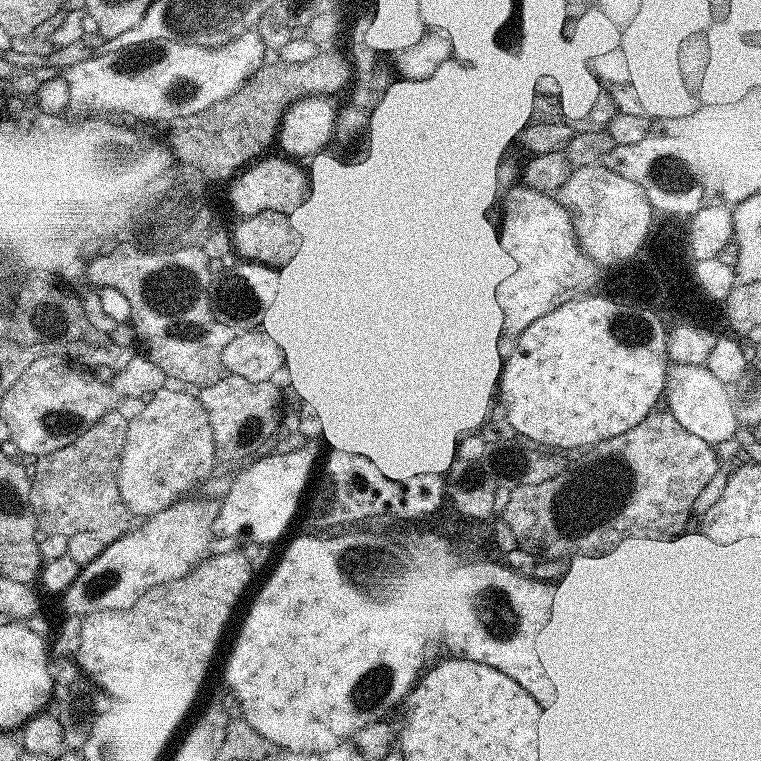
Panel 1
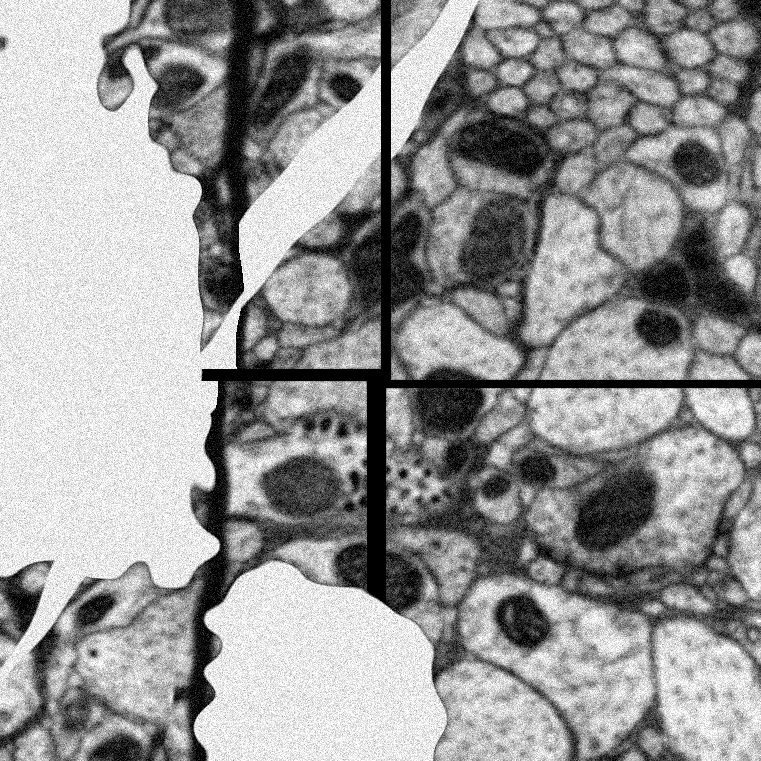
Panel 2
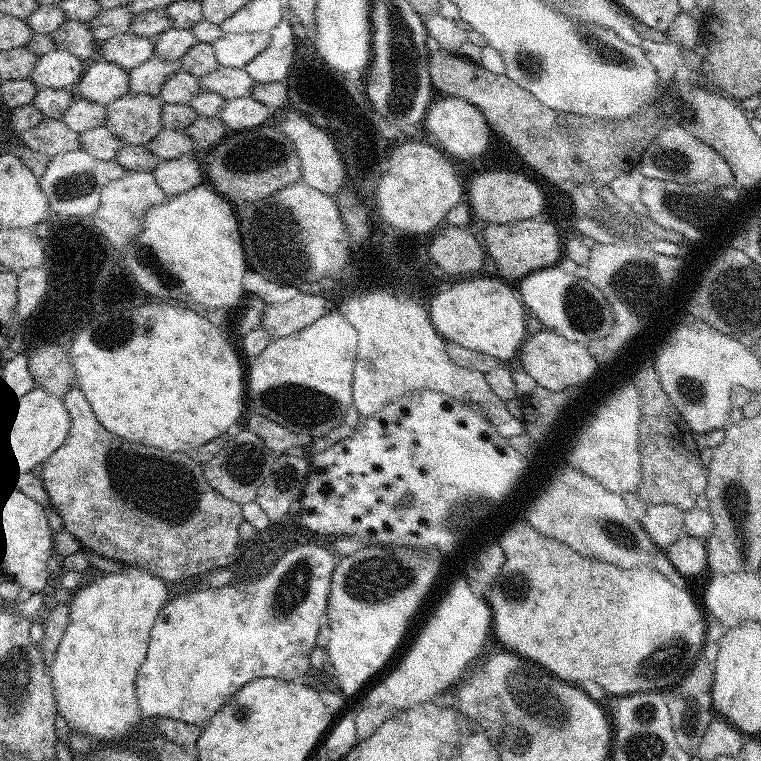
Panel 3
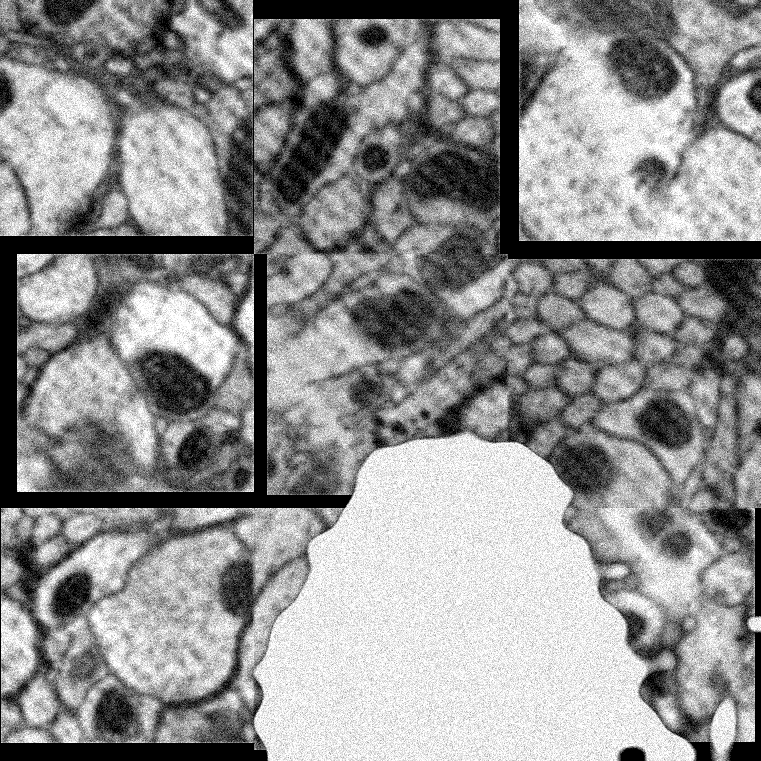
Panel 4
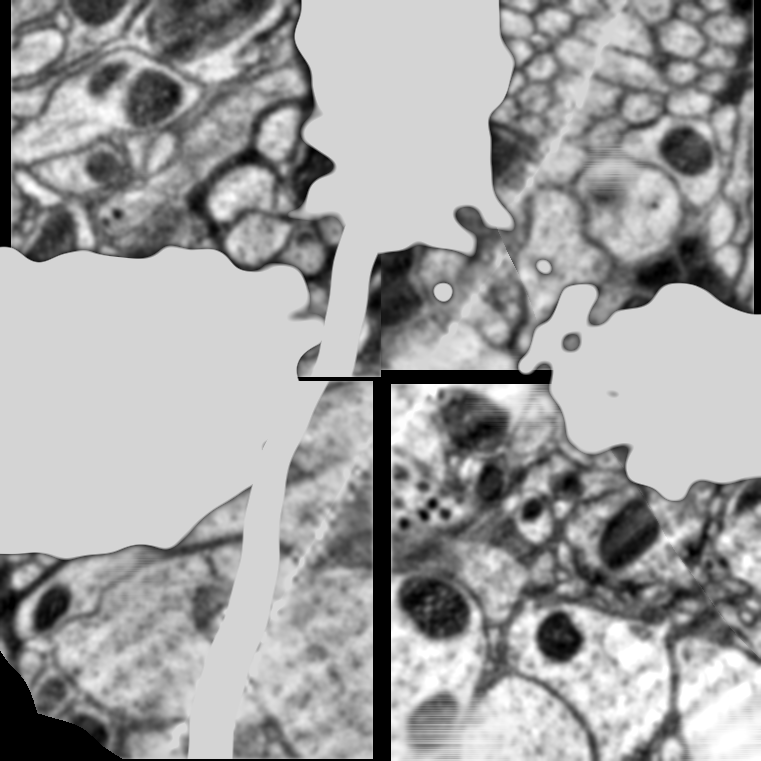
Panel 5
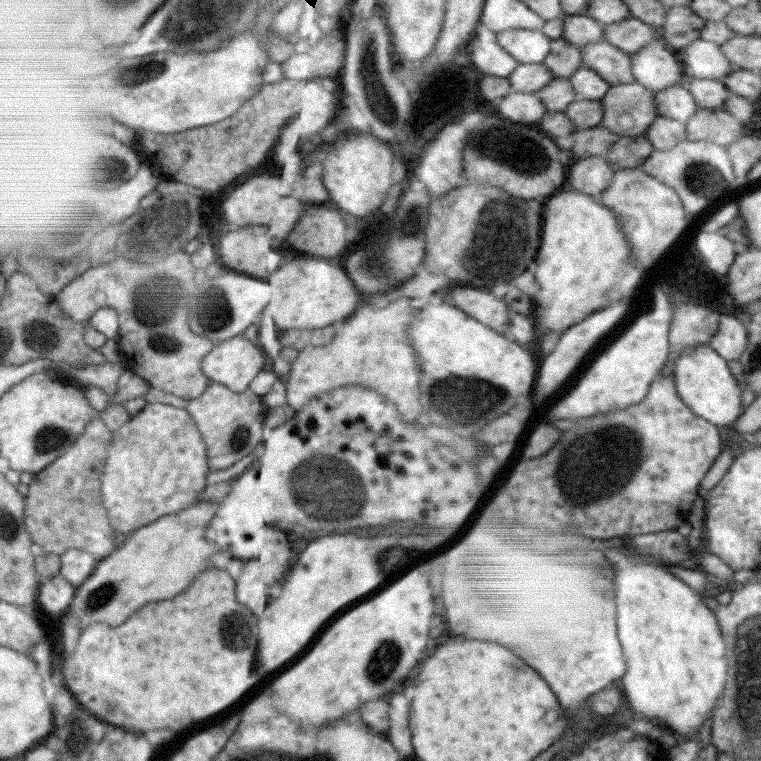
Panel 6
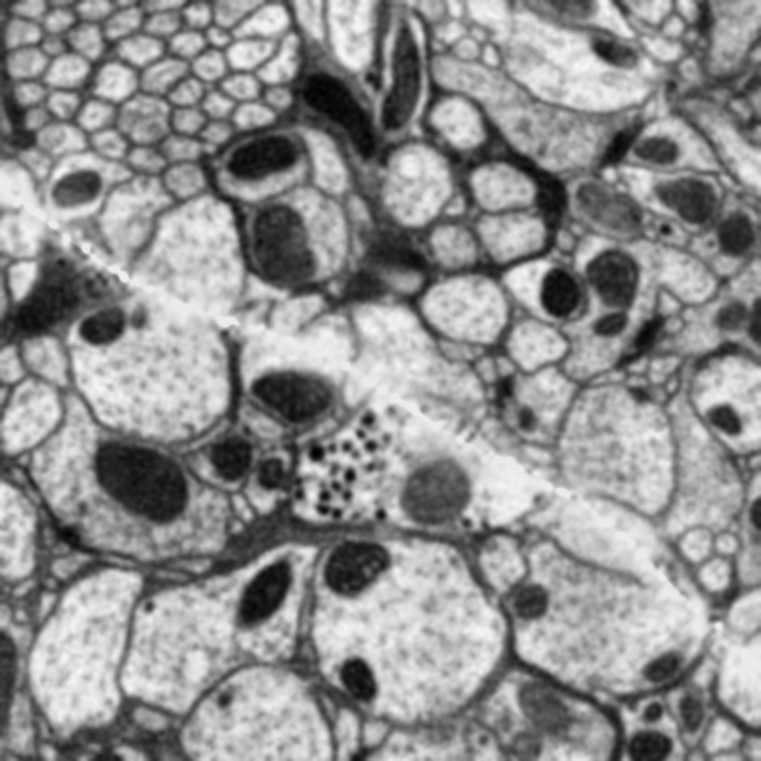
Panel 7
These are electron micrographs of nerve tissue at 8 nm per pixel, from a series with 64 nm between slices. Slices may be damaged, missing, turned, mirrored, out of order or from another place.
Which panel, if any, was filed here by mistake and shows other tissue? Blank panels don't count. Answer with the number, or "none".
none

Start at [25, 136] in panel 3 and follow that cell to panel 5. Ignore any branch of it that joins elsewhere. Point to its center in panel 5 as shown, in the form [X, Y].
[683, 102]

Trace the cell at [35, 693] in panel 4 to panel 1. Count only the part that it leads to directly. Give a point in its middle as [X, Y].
[44, 734]

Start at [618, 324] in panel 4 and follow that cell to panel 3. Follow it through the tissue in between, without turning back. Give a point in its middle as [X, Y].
[103, 83]

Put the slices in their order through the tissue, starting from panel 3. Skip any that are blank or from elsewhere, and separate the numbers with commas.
3, 7, 6, 1, 2, 5, 4

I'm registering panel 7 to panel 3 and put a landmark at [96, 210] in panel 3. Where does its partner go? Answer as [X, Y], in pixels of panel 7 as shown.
[97, 211]

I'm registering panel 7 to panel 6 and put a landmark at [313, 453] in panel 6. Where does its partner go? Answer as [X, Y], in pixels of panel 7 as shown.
[450, 457]

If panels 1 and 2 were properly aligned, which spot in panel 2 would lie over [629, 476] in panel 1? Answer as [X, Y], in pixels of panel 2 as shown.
[658, 481]

